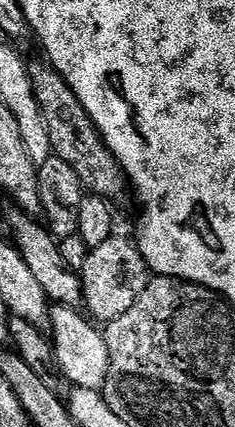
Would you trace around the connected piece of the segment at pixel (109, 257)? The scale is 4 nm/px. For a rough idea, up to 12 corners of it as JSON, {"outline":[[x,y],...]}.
{"outline":[[131,238],[91,248],[78,274],[100,325],[122,317],[150,278]]}

